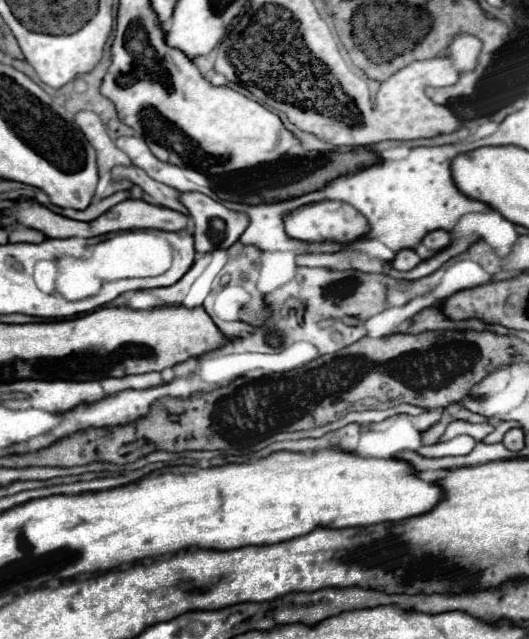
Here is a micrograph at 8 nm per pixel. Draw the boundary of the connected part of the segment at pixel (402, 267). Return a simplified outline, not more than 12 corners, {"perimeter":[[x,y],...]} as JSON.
{"perimeter":[[403,249],[395,255],[393,267],[409,271],[421,259],[413,249]]}

